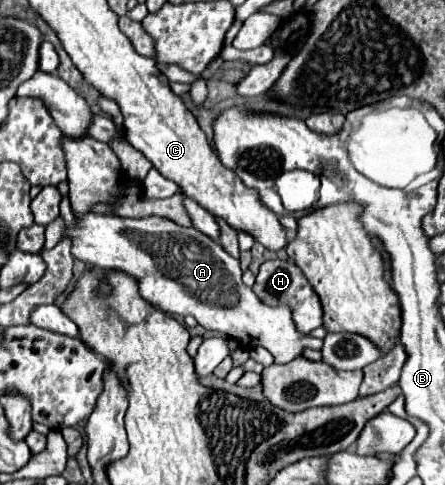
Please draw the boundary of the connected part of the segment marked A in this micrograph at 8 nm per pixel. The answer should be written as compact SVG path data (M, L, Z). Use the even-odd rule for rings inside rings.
M67 196L62 197L60 217L66 220L64 236L72 240L74 258L96 264L102 270L132 274L140 286L140 296L166 314L190 314L206 330L222 332L238 340L244 350L262 346L274 356L276 364L286 364L302 356L304 348L322 348L320 338L298 334L288 306L268 306L260 302L252 288L242 282L240 262L196 228L182 228L158 216L130 220L104 214L86 214L80 224L76 224Z

